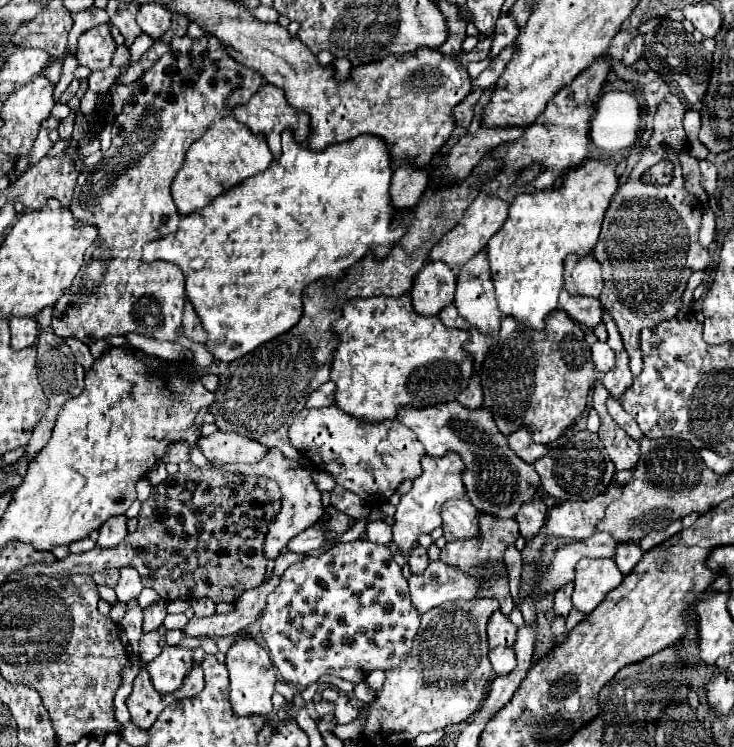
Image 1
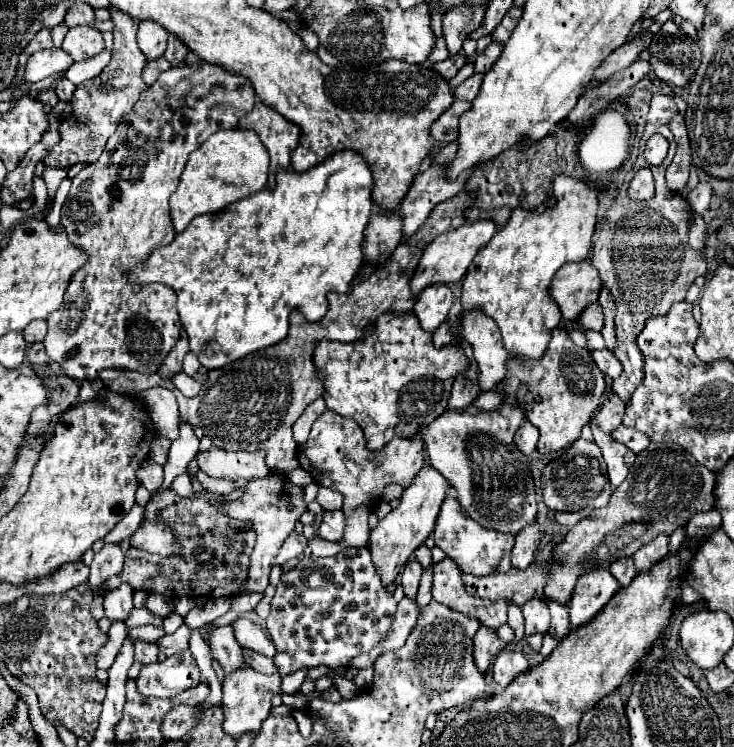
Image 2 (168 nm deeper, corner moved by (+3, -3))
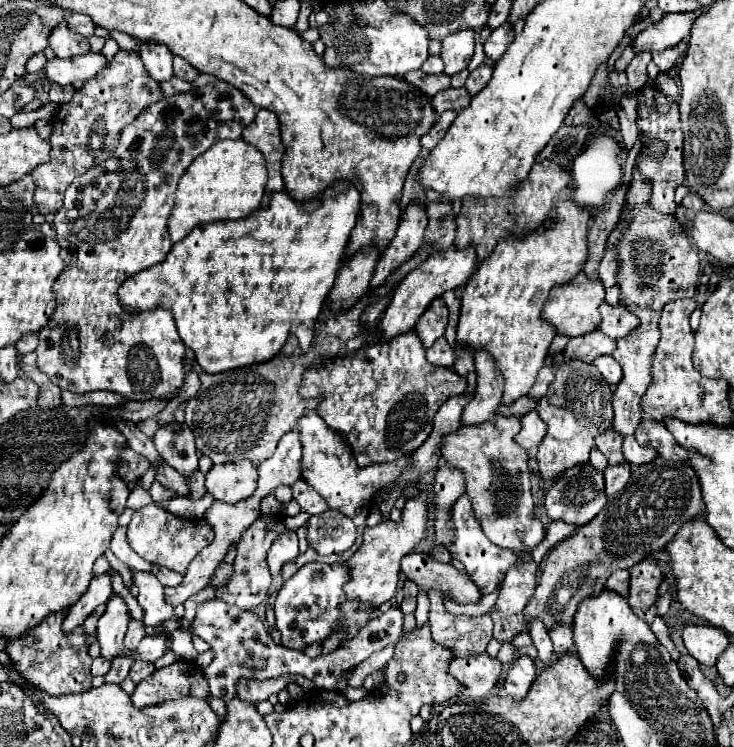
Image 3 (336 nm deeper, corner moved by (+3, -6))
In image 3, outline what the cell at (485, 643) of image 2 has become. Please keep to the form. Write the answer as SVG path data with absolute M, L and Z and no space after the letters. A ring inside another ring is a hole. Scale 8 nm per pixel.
M488 652L486 654L474 654L474 658L452 658L452 662L448 666L448 672L466 686L464 700L476 702L476 698L484 698L496 686L496 682L500 680L502 662L498 658L492 658Z

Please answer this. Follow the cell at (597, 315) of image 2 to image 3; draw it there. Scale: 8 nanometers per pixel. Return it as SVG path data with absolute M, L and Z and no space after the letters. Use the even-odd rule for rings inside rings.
M608 306L608 316L602 318L598 330L604 332L608 338L622 338L624 334L628 334L630 330L634 330L638 326L638 318L634 314L630 314L628 310L624 310L622 306Z

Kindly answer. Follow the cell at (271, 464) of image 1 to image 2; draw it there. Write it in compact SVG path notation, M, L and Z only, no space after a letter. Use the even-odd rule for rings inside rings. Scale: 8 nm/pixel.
M266 477L266 479L254 479L248 483L244 495L238 501L232 501L226 497L222 513L236 519L236 521L246 521L256 533L256 545L250 555L250 567L248 567L248 577L242 585L240 593L264 593L268 587L270 579L270 569L274 565L274 557L278 555L286 535L294 531L296 523L300 521L300 515L306 511L306 503L302 501L302 487L294 487L290 481L280 479L280 477ZM272 479L276 479L272 483ZM280 483L280 485L278 485Z

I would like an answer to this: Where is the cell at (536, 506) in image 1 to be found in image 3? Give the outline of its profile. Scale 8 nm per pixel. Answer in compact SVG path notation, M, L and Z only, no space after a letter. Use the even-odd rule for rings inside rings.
M518 554L518 562L510 566L510 570L506 572L500 596L488 612L494 618L496 640L500 642L512 640L518 632L526 628L524 608L534 594L536 572L538 566L532 554Z

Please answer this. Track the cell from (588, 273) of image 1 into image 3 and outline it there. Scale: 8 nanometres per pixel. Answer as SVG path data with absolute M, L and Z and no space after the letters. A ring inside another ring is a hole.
M576 274L576 278L572 278L566 286L554 286L554 290L550 290L550 296L542 308L542 318L548 320L558 334L564 336L582 336L588 334L592 330L598 328L600 324L600 312L598 306L604 302L604 286L600 280L592 280L586 278L586 274Z

